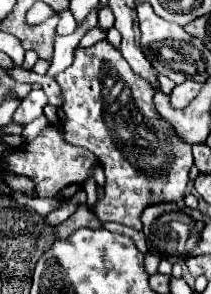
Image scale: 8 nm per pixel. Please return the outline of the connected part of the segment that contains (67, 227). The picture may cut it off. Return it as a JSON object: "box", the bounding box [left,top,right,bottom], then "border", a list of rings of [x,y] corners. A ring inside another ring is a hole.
{"box":[55,206,103,240],"border":[[[79,206],[73,216],[69,216],[63,224],[57,226],[55,230],[55,240],[65,240],[79,228],[103,228],[103,224],[93,216],[93,212],[87,206]]]}

